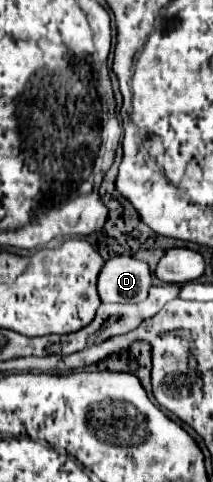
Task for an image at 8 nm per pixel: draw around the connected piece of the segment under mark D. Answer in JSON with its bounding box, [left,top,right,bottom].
[99,257,151,303]

